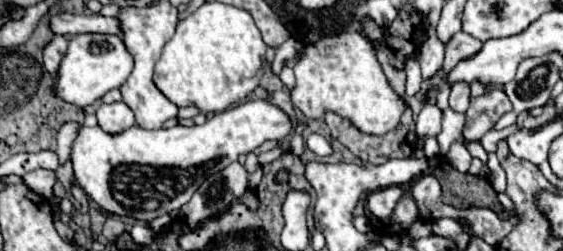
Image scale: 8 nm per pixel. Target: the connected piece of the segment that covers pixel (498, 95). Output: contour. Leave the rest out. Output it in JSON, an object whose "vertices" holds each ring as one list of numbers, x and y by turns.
{"vertices":[[498,87,488,89,484,95,476,99,470,99,470,107,466,113,464,139,478,141,508,111,512,111,512,103,508,101,506,93]]}

